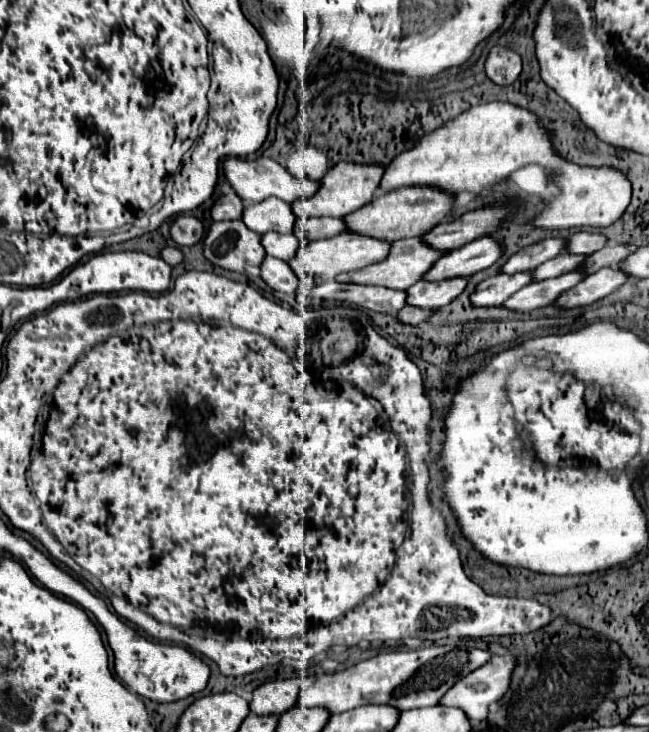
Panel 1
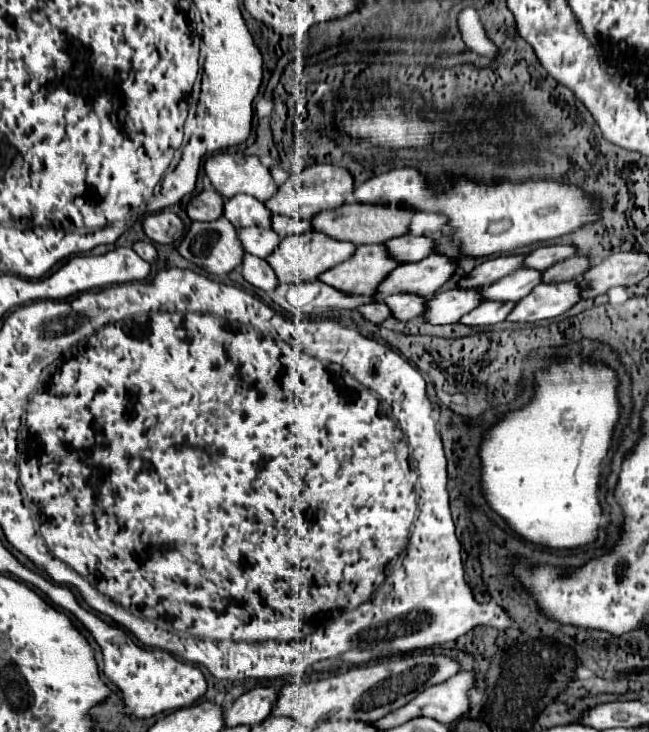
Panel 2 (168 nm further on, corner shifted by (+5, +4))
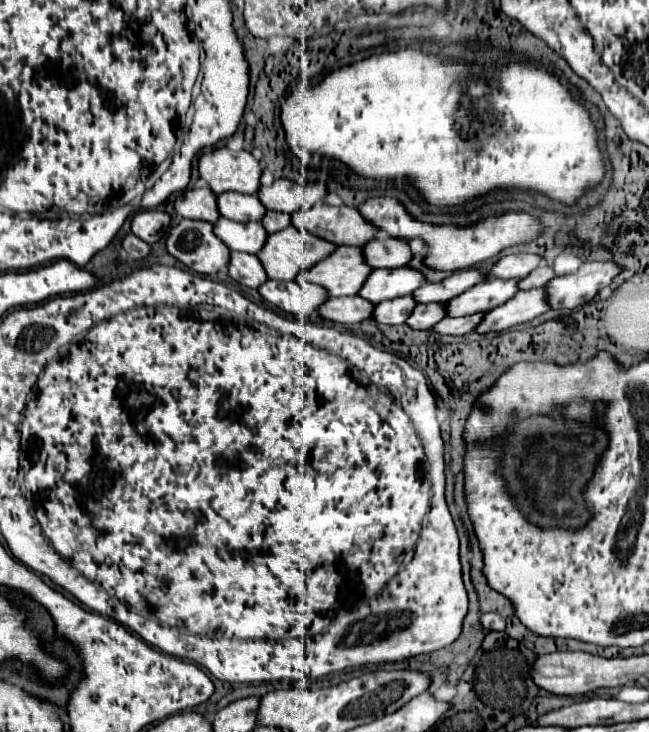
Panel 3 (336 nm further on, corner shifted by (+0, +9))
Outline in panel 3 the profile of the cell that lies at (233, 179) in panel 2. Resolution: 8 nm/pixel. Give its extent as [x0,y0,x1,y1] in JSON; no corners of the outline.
[199,147,263,195]

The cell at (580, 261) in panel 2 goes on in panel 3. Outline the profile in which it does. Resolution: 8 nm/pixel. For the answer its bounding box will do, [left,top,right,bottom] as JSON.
[519,265,555,289]

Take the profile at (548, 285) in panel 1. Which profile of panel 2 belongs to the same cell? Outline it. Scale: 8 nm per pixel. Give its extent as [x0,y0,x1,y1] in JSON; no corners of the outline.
[460,302,514,326]

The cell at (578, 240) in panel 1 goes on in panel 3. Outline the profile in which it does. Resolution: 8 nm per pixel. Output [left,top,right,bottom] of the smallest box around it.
[489,253,543,279]

